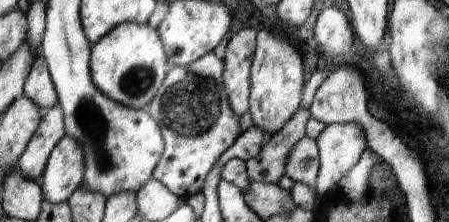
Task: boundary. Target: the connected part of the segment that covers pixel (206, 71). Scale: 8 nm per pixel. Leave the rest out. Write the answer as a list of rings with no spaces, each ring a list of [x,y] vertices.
[[[214,52],[203,55],[187,66],[176,66],[159,87],[146,107],[163,135],[163,152],[153,171],[153,178],[165,185],[170,193],[188,199],[201,192],[206,175],[242,134],[239,118],[231,108],[223,83],[224,59]]]

